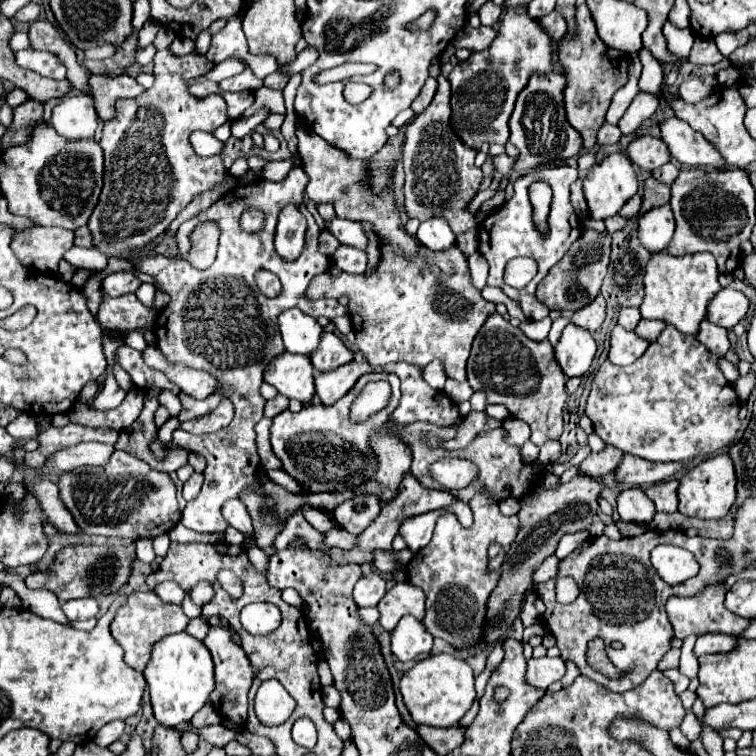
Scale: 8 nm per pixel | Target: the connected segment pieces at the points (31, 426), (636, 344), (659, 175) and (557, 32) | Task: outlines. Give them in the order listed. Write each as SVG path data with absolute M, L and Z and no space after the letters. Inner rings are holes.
M19 413L9 425L7 425L9 433L15 439L35 440L39 435L39 429L36 417L29 413Z
M617 325L611 335L609 361L615 365L621 365L621 367L631 365L647 351L647 347L649 347L649 343L645 343L645 339L641 339L633 331L625 331L621 325Z
M667 163L667 165L663 165L663 167L659 167L659 169L655 169L653 173L651 173L651 177L653 179L657 179L659 183L665 183L665 185L673 185L673 181L677 179L677 175L679 175L679 169L673 165L673 163Z
M553 11L553 13L545 15L539 23L541 23L541 27L545 27L545 31L551 35L551 39L553 39L553 41L559 41L559 39L565 35L567 25L565 25L563 15L561 15L561 13L557 13L557 11Z

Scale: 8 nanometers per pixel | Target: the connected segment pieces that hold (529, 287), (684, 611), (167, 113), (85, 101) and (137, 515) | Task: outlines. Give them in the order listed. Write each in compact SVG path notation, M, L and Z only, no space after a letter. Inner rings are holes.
M553 167L553 169L541 169L541 171L533 171L527 175L521 175L515 181L515 195L509 203L505 203L503 207L499 207L497 211L493 211L481 225L479 225L479 253L485 255L485 259L489 261L489 279L487 285L499 287L503 289L503 293L517 301L517 305L521 307L521 311L525 313L527 319L531 321L539 321L545 319L549 315L549 309L535 297L535 287L537 283L549 273L549 269L559 263L559 259L563 259L563 255L569 251L571 243L581 235L581 221L577 217L577 213L571 207L569 201L569 185L577 179L577 169L573 167ZM535 181L545 181L549 183L551 191L553 191L553 201L551 201L551 213L549 213L549 235L541 235L535 225L533 225L533 207L529 201L529 185ZM513 257L531 257L537 261L537 275L523 287L523 289L513 289L513 287L505 287L503 281L503 269L507 265L507 261L511 261Z
M725 579L717 581L713 585L707 585L701 593L693 597L678 597L672 595L665 603L665 611L669 615L669 621L675 629L677 639L685 639L691 633L727 633L727 635L739 635L749 621L741 619L739 615L733 615L731 611L725 611L723 605L723 593L725 591Z
M162 25L155 37L155 47L157 47L157 55L154 56L153 63L153 73L155 76L155 85L147 91L147 93L141 93L139 97L135 97L133 101L131 99L125 99L125 101L117 101L115 109L117 109L117 117L109 123L105 123L103 127L103 135L101 135L101 147L103 147L103 155L105 155L105 179L103 179L103 191L101 191L101 199L97 203L97 207L93 209L93 215L89 217L89 231L93 235L93 247L97 247L101 253L105 253L107 257L117 257L117 259L123 259L123 261L133 261L133 251L137 251L137 247L143 247L145 243L151 243L153 239L157 239L157 235L163 235L169 227L169 223L181 213L181 209L187 207L187 203L207 191L209 187L215 187L219 183L225 181L227 177L227 169L223 167L223 161L221 161L220 155L215 155L213 157L201 157L191 149L191 143L189 143L189 135L195 131L195 129L201 129L201 131L215 131L219 125L223 125L229 117L227 117L227 109L225 109L225 101L220 94L211 94L204 99L197 99L197 97L191 97L189 91L187 91L187 79L191 77L199 77L199 75L207 75L211 69L213 69L213 63L207 59L205 56L199 56L197 53L189 53L185 57L175 57L169 53L169 45L171 41L176 37L176 33L168 26Z
M89 95L65 97L53 109L51 127L65 139L91 139L97 125L99 119L93 107L93 97Z
M113 451L109 463L103 467L81 467L63 473L59 479L59 497L85 535L133 541L141 537L153 539L167 533L181 519L173 479L161 471L153 471L145 461L127 451Z

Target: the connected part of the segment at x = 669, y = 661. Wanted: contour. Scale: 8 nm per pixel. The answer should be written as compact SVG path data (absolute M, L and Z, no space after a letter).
M671 649L663 659L661 659L661 663L659 663L659 671L665 671L665 669L677 669L679 667L679 655L681 655L681 651L679 649Z

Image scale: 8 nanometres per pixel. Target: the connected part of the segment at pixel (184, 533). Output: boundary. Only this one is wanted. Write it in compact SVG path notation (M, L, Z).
M177 523L177 527L173 527L168 535L172 542L179 543L217 543L223 539L223 535L219 533L195 533L181 523Z

